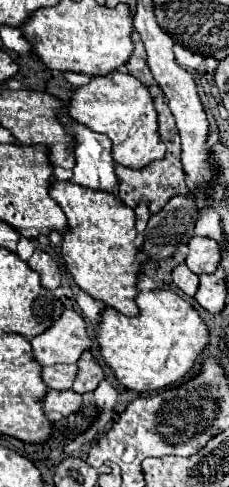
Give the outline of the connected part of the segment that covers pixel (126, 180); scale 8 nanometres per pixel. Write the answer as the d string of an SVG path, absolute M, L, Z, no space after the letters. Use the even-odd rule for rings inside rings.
M133 32L133 54L129 58L129 64L125 64L127 72L131 76L135 76L151 94L153 98L153 104L155 104L155 110L157 110L157 124L159 124L159 136L161 140L165 142L167 146L167 152L161 160L149 164L149 166L143 166L141 170L133 170L133 168L127 168L127 166L121 166L121 164L115 164L115 170L117 170L117 180L119 180L119 186L117 186L117 196L131 208L139 206L139 204L147 204L149 212L151 214L157 214L163 210L163 206L173 198L173 196L189 196L191 190L189 186L185 184L185 174L183 174L183 168L181 168L181 160L179 160L179 152L181 152L181 144L179 144L179 134L177 134L177 126L175 126L175 118L165 102L165 96L159 88L159 84L155 82L149 66L147 66L147 56L145 56L145 48L143 48L143 42L139 40L139 36Z

